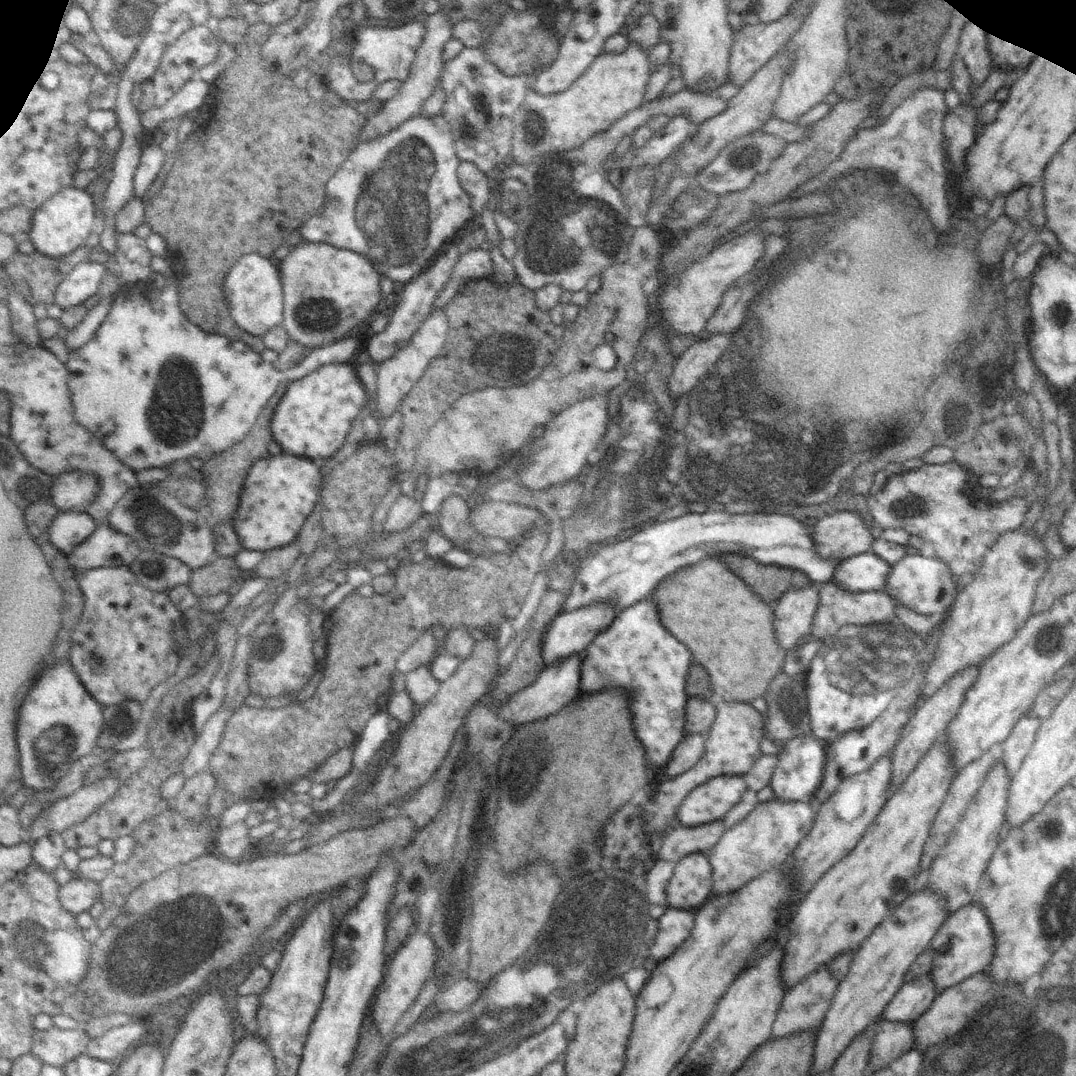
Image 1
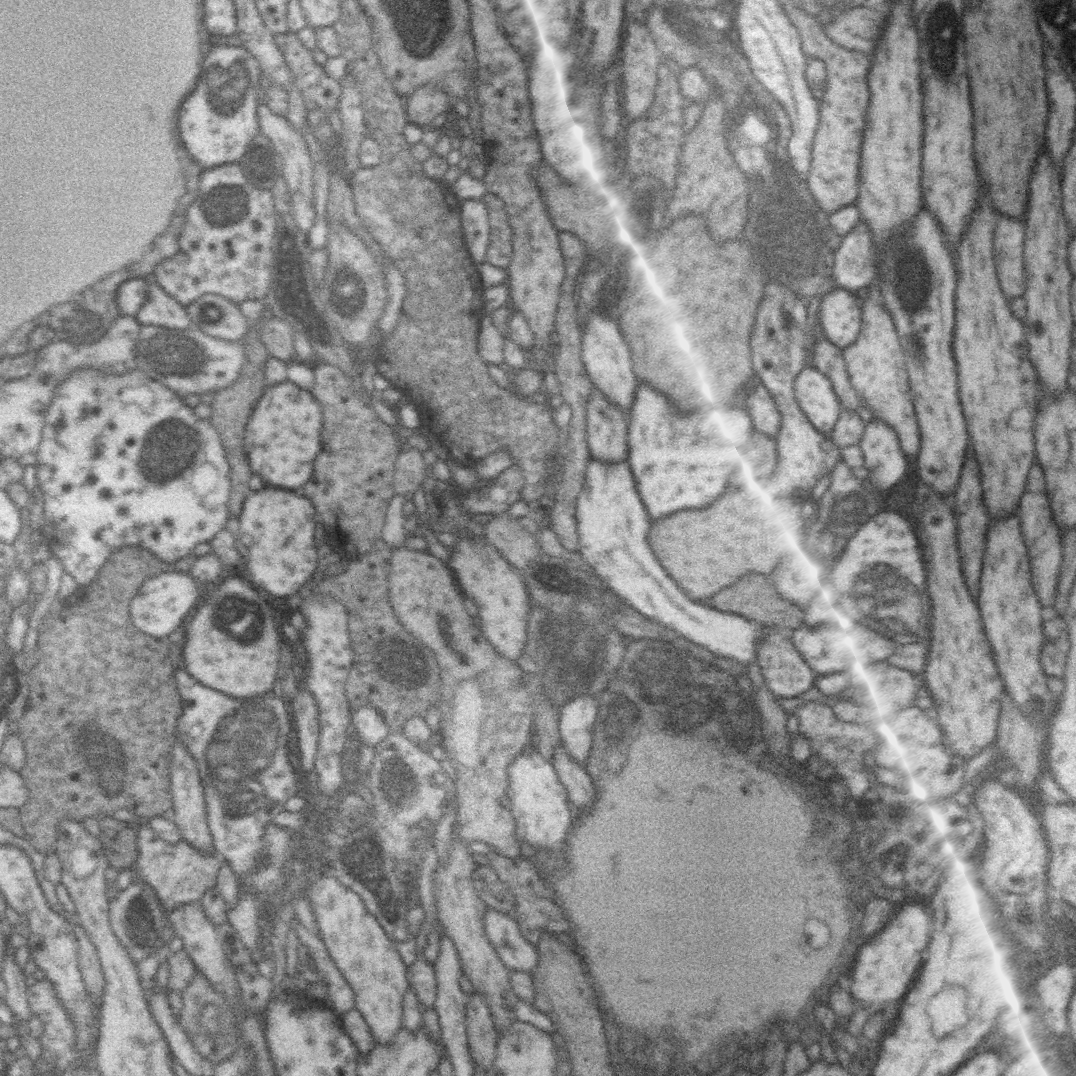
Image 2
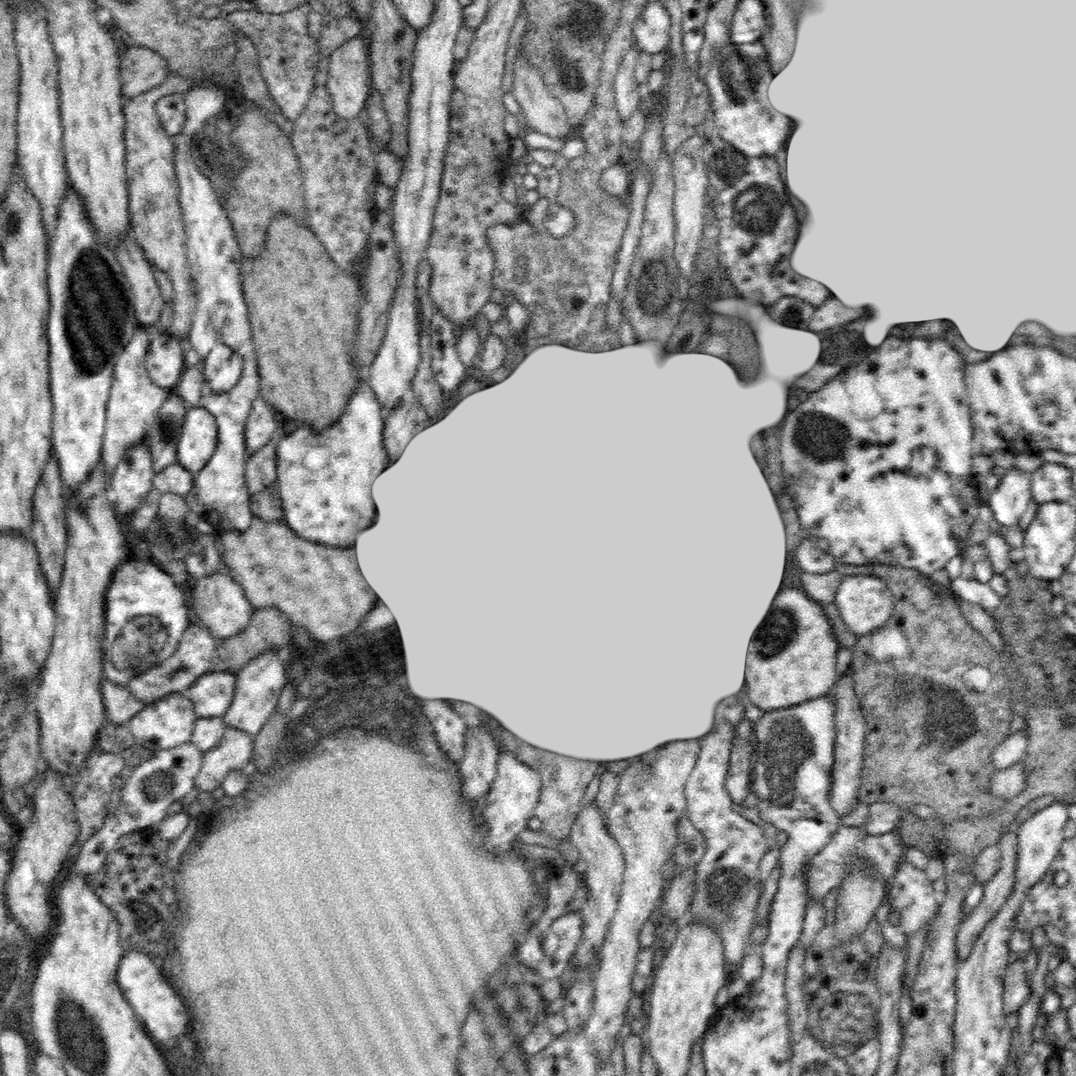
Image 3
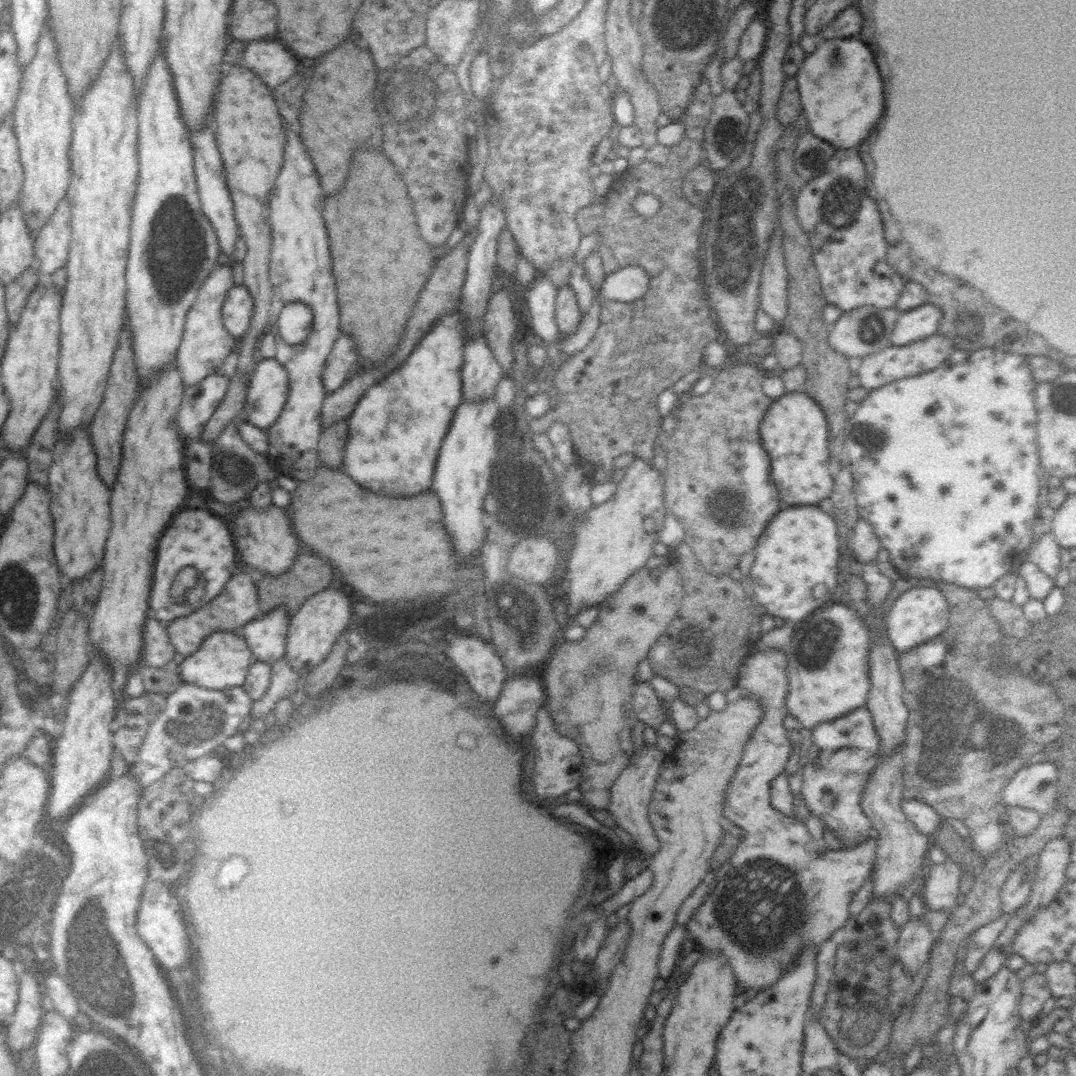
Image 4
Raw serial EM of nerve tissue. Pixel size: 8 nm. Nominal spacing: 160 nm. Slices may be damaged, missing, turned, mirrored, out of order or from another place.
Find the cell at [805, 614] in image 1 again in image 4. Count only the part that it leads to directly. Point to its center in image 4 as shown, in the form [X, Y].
[266, 538]

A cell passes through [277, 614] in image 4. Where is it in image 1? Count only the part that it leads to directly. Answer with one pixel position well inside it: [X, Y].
[863, 571]

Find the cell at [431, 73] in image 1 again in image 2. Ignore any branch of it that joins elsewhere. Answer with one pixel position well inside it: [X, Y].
[188, 802]

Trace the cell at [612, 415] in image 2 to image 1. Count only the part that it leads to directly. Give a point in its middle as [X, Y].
[569, 632]

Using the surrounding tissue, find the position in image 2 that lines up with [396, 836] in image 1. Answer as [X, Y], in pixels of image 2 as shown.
[559, 203]

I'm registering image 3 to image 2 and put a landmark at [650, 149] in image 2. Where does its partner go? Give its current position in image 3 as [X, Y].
[338, 177]

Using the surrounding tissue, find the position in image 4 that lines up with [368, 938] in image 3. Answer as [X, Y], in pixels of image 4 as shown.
[392, 904]

